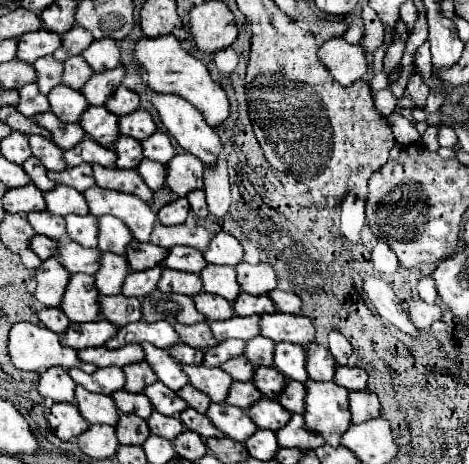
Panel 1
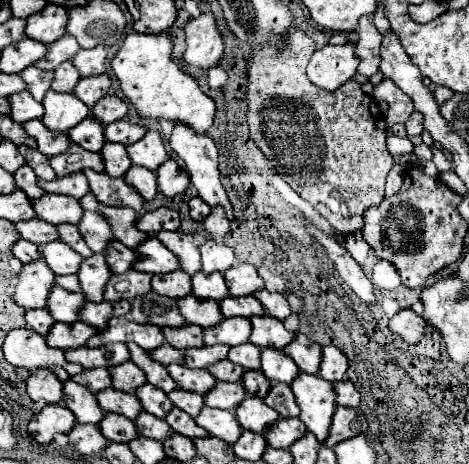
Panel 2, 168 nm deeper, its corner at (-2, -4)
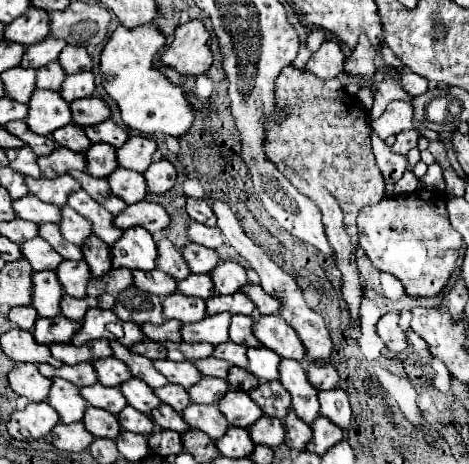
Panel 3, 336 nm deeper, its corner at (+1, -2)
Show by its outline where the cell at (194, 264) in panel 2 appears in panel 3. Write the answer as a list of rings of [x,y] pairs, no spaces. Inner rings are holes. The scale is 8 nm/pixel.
[[[161,238],[157,242],[157,262],[155,262],[157,270],[169,274],[171,278],[175,278],[177,282],[187,278],[191,272],[189,268],[185,266],[185,260],[181,258],[181,252],[167,240],[167,238]]]

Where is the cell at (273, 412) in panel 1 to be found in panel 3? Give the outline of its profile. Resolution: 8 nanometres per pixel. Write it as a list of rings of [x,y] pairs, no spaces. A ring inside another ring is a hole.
[[[229,390],[219,400],[219,410],[227,418],[229,426],[239,426],[239,428],[249,428],[257,418],[263,416],[261,408],[255,406],[249,394],[241,390]]]

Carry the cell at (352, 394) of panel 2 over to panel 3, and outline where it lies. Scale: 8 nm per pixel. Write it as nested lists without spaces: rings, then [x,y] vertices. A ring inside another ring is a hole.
[[[341,388],[323,390],[317,394],[317,398],[321,404],[319,414],[329,418],[341,430],[347,430],[349,422],[351,422],[351,406],[349,406],[349,398],[347,398],[345,390],[341,390]]]

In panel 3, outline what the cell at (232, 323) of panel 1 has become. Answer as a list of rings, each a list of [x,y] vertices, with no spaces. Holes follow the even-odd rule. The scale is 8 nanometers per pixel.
[[[217,314],[217,316],[205,316],[199,322],[183,324],[181,326],[181,338],[185,342],[209,342],[209,344],[221,344],[229,340],[229,318],[231,314]]]

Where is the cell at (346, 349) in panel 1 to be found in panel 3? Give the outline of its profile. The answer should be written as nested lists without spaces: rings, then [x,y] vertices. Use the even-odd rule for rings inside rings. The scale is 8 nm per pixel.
[[[309,362],[307,378],[309,378],[311,386],[317,388],[317,390],[333,390],[335,384],[337,384],[337,380],[339,380],[339,374],[337,374],[337,370],[333,368],[333,364],[319,368],[319,366],[313,366],[313,364]]]

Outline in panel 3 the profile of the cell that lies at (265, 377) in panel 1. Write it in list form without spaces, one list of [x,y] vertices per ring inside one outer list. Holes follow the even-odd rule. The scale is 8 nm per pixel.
[[[237,366],[229,368],[227,382],[233,390],[243,390],[243,392],[249,392],[249,390],[253,390],[253,386],[257,386],[257,380],[253,378],[253,374],[249,374],[247,370],[237,368]]]

